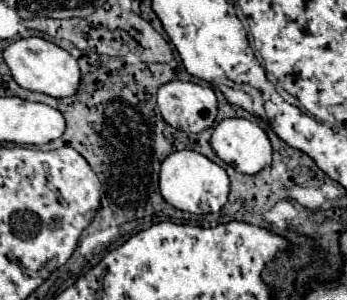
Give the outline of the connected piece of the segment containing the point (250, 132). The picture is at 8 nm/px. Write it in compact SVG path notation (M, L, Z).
M246 118L218 122L210 144L226 164L242 174L256 174L272 162L272 146L266 132Z

